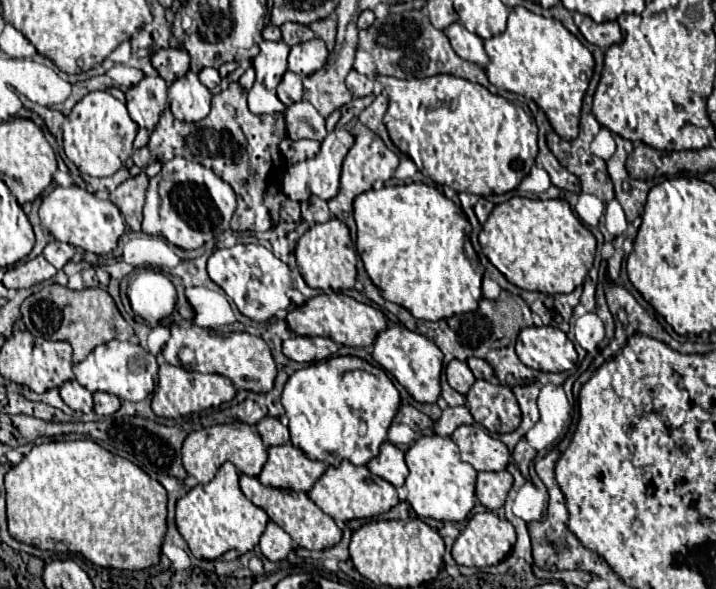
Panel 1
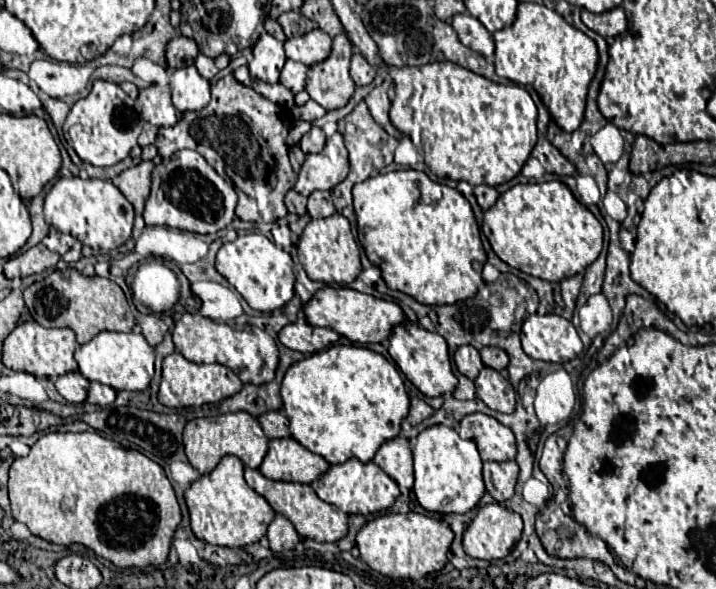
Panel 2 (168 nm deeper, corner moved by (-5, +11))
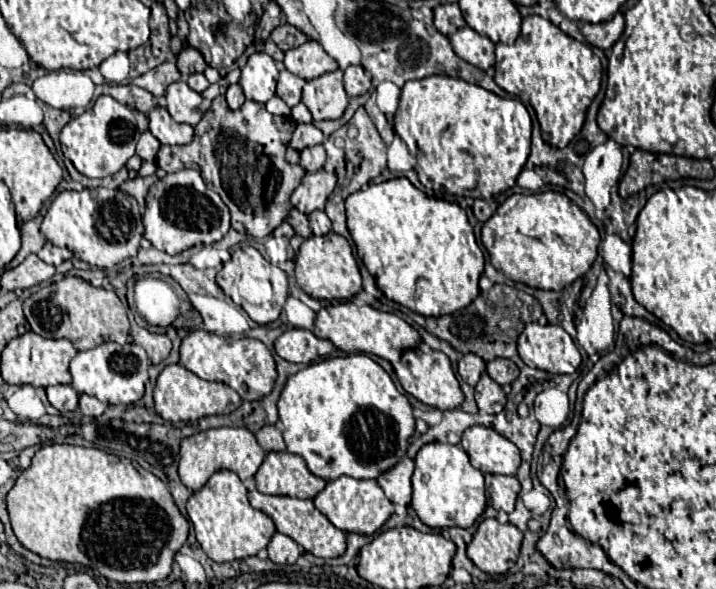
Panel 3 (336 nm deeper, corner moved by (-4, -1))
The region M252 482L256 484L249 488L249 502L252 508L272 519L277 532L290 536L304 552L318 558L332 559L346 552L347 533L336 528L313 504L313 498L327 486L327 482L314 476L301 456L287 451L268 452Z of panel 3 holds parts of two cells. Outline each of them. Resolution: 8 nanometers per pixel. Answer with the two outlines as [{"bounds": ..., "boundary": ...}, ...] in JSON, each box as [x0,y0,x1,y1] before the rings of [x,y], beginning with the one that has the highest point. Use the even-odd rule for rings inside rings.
[{"bounds":[253,451,327,499],"boundary":[[[287,451],[268,452],[253,476],[255,490],[261,494],[313,499],[327,482],[314,476],[301,456]]]},{"bounds":[248,487,347,559],"boundary":[[[254,487],[249,488],[248,499],[252,508],[264,512],[272,519],[277,532],[290,536],[304,552],[309,552],[323,559],[336,558],[346,552],[347,533],[336,528],[322,512],[318,511],[313,504],[313,499],[261,494]]]}]

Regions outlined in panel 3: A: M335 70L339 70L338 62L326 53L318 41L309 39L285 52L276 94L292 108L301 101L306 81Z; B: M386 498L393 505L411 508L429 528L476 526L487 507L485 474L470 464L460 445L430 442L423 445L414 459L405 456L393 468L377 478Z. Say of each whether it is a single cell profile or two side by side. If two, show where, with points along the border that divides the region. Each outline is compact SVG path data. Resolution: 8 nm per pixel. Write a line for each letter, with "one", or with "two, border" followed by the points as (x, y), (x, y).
A: two, border (283, 68), (299, 75), (305, 81)
B: two, border (413, 459), (414, 469), (410, 481), (412, 492), (408, 504), (409, 507)

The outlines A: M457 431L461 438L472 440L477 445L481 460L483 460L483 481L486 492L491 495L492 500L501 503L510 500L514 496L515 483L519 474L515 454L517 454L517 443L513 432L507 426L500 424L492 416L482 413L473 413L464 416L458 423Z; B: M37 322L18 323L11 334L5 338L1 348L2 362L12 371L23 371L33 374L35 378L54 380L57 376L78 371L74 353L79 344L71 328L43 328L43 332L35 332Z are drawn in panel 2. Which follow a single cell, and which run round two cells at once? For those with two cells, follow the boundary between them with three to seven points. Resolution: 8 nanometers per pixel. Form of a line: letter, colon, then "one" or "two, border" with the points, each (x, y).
A: two, border (513, 459), (498, 461), (484, 461)
B: one

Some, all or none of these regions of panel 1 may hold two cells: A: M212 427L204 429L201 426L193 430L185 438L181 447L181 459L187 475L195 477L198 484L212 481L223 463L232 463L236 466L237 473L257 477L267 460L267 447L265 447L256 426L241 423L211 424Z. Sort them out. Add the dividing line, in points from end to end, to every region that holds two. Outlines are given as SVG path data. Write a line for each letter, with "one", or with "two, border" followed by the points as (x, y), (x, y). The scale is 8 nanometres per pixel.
A: one

